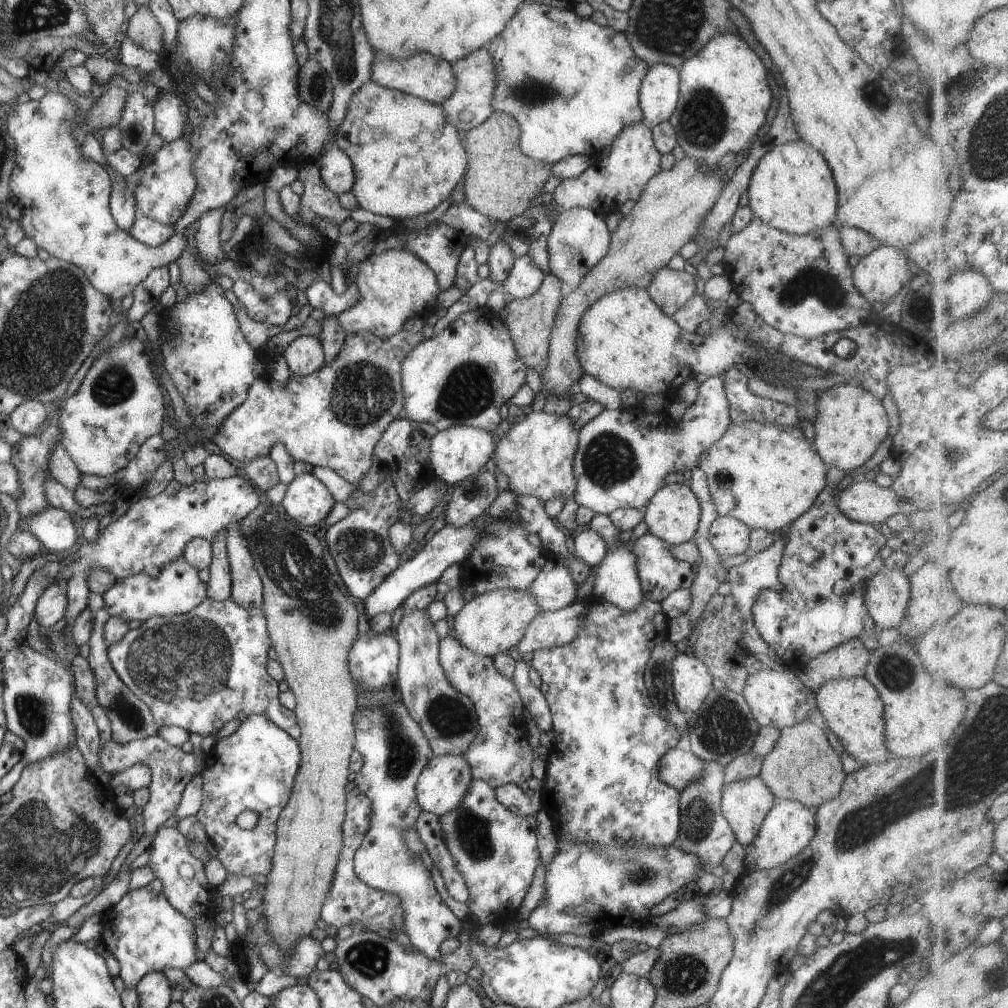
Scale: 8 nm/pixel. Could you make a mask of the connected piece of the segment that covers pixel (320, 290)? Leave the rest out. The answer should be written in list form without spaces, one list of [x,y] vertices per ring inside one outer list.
[[[321,278],[315,281],[306,291],[301,300],[313,309],[322,310],[326,317],[336,317],[344,310],[351,308],[358,301],[359,295],[355,283],[350,283],[344,294],[335,294],[331,284]]]

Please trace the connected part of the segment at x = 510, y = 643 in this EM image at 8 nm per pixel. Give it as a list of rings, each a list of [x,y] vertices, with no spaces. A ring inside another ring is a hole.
[[[529,588],[524,591],[495,589],[478,593],[456,614],[450,634],[473,654],[494,658],[514,650],[526,635],[527,625],[540,610]]]

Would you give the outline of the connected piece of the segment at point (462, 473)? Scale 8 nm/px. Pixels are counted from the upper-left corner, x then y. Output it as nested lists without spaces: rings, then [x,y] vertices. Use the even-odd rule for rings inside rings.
[[[455,425],[444,431],[438,430],[432,438],[429,449],[431,470],[435,473],[436,478],[445,481],[448,485],[456,486],[491,464],[495,441],[487,431],[466,425]]]

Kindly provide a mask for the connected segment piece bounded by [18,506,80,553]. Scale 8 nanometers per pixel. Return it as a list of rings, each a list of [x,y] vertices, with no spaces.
[[[48,506],[39,514],[20,521],[18,529],[30,532],[50,552],[65,552],[80,538],[73,519],[60,508]]]

